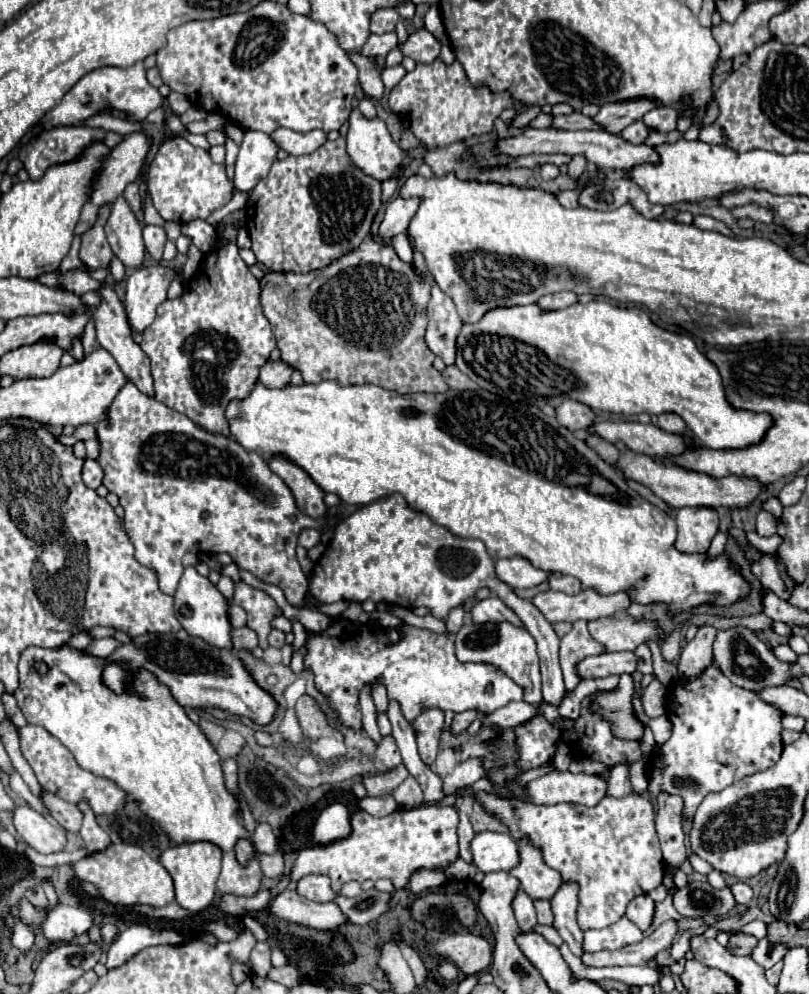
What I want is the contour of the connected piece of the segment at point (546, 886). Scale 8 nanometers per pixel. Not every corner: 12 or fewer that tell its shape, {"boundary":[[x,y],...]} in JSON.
{"boundary":[[529,838],[509,870],[533,900],[551,900],[561,874]]}

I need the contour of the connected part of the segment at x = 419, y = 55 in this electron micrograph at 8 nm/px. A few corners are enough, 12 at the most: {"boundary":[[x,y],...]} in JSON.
{"boundary":[[417,30],[399,46],[419,64],[439,58],[441,42],[429,30]]}

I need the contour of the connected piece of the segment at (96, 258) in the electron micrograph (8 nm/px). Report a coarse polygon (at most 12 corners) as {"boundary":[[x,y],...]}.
{"boundary":[[109,206],[83,234],[79,260],[89,270],[107,268],[113,252],[103,226]]}

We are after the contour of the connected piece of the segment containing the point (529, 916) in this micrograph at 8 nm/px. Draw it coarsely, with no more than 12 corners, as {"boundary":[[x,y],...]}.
{"boundary":[[523,890],[515,896],[515,918],[521,930],[537,924],[533,900]]}

